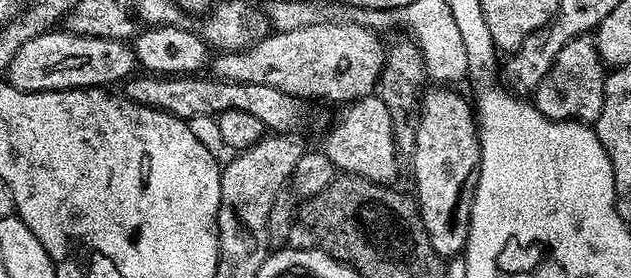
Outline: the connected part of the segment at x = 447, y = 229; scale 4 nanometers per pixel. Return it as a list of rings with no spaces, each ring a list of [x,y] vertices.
[[[443,85],[432,86],[432,91],[424,90],[418,104],[419,124],[415,127],[415,191],[419,205],[419,216],[423,219],[433,241],[433,249],[444,257],[450,257],[464,250],[471,228],[471,203],[475,200],[475,187],[479,183],[479,160],[481,158],[481,131],[477,126],[477,115],[455,92]]]

